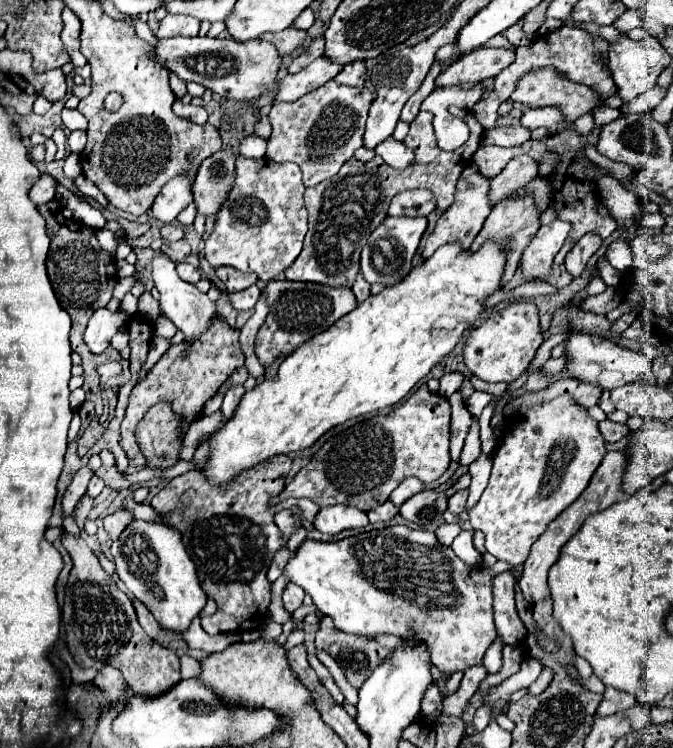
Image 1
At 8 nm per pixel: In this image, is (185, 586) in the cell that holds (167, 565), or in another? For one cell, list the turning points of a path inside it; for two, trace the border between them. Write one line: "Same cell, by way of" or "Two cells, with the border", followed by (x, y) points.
Same cell, by way of (168, 580)

